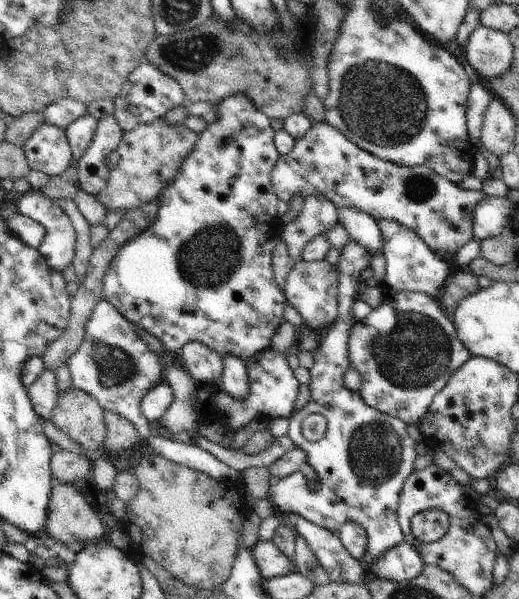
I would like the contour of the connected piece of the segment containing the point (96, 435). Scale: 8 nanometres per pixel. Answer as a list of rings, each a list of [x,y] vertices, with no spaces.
[[[70,387],[59,395],[51,421],[70,439],[82,445],[84,451],[96,451],[103,445],[107,432],[103,410],[95,397],[82,389]]]

